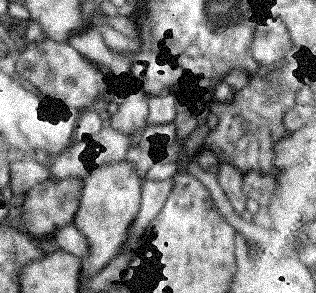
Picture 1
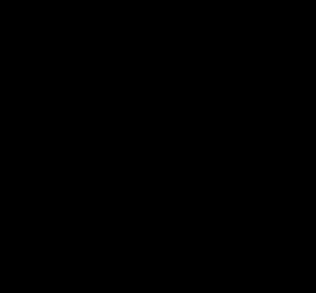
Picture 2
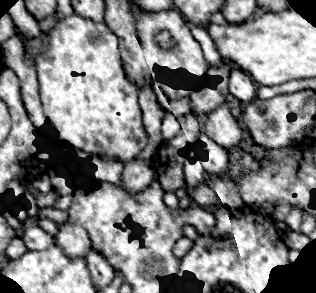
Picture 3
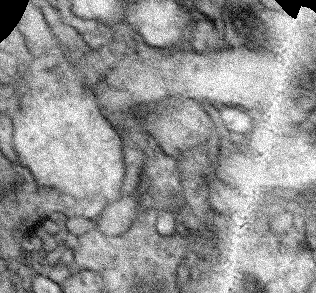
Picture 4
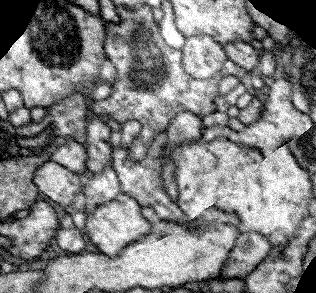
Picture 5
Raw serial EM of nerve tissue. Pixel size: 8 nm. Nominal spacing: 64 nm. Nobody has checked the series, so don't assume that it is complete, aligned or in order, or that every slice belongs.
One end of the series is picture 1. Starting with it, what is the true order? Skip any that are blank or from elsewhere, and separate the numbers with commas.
1, 3, 4, 5

